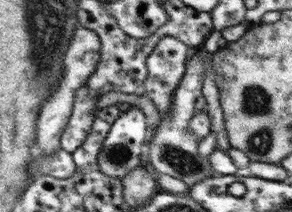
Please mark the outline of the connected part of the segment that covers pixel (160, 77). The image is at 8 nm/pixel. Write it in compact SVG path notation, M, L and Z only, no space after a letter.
M164 37L148 55L147 77L143 90L153 100L159 114L169 112L173 105L173 95L185 73L185 62L193 48L174 37Z

